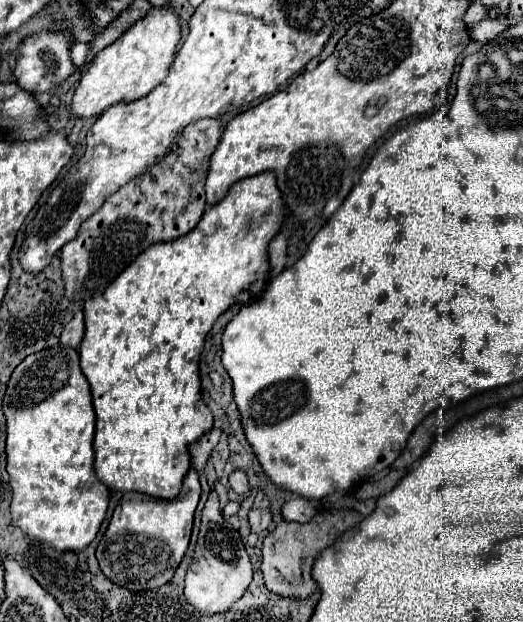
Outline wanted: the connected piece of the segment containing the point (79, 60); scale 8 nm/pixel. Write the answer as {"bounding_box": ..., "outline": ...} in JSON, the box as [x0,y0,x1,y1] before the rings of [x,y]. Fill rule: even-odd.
{"bounding_box":[72,43,92,67],"outline":[[[76,43],[72,45],[72,61],[76,67],[84,67],[86,65],[86,55],[90,53],[92,43]]]}

